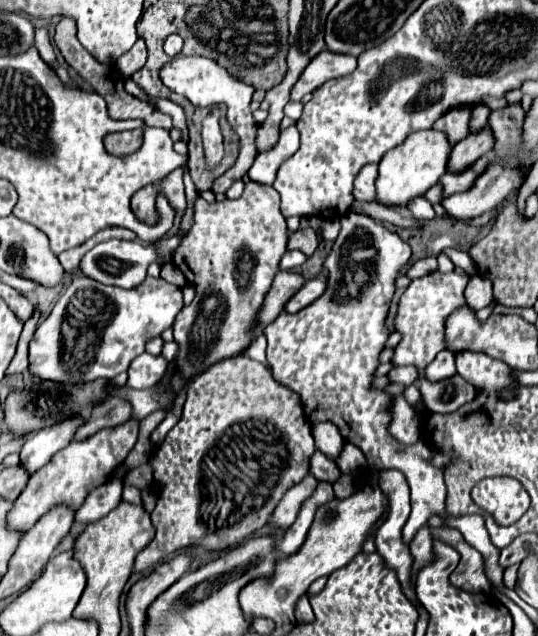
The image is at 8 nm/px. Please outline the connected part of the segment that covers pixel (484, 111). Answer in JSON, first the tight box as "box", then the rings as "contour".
{"box":[470,104,490,132],"contour":[[[484,104],[472,106],[472,124],[470,124],[470,132],[480,132],[488,126],[488,116],[490,116],[490,108]]]}

